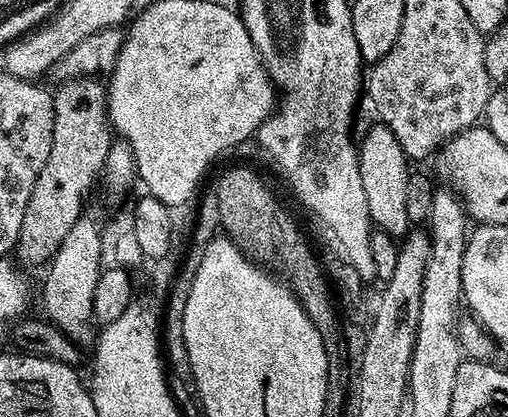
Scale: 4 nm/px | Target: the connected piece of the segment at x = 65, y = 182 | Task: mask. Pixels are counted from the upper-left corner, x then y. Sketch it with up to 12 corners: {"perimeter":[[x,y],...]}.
{"perimeter":[[107,85],[53,93],[52,150],[16,260],[49,265],[112,143]]}

